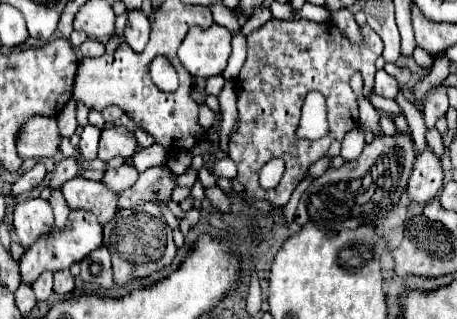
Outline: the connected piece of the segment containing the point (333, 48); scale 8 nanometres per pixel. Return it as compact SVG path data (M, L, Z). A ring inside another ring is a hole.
M270 19L266 25L256 29L248 37L248 59L236 79L236 95L238 95L238 113L240 113L240 127L230 137L228 151L230 159L238 167L238 181L246 187L246 201L254 203L258 199L268 199L274 207L282 207L288 203L292 191L296 185L306 177L308 165L318 161L326 155L332 141L342 141L344 135L358 127L358 97L354 95L350 87L350 77L354 73L362 75L364 81L364 97L374 87L374 75L376 75L376 59L382 55L382 39L372 31L370 25L362 25L362 45L354 45L332 21L314 23L314 21L284 21L284 19ZM308 91L320 91L326 97L326 109L328 109L328 133L316 141L300 139L296 137L296 129L300 125L300 109L304 103L304 97ZM272 157L280 157L286 165L284 177L278 183L276 189L262 189L258 183L258 173L266 161Z

